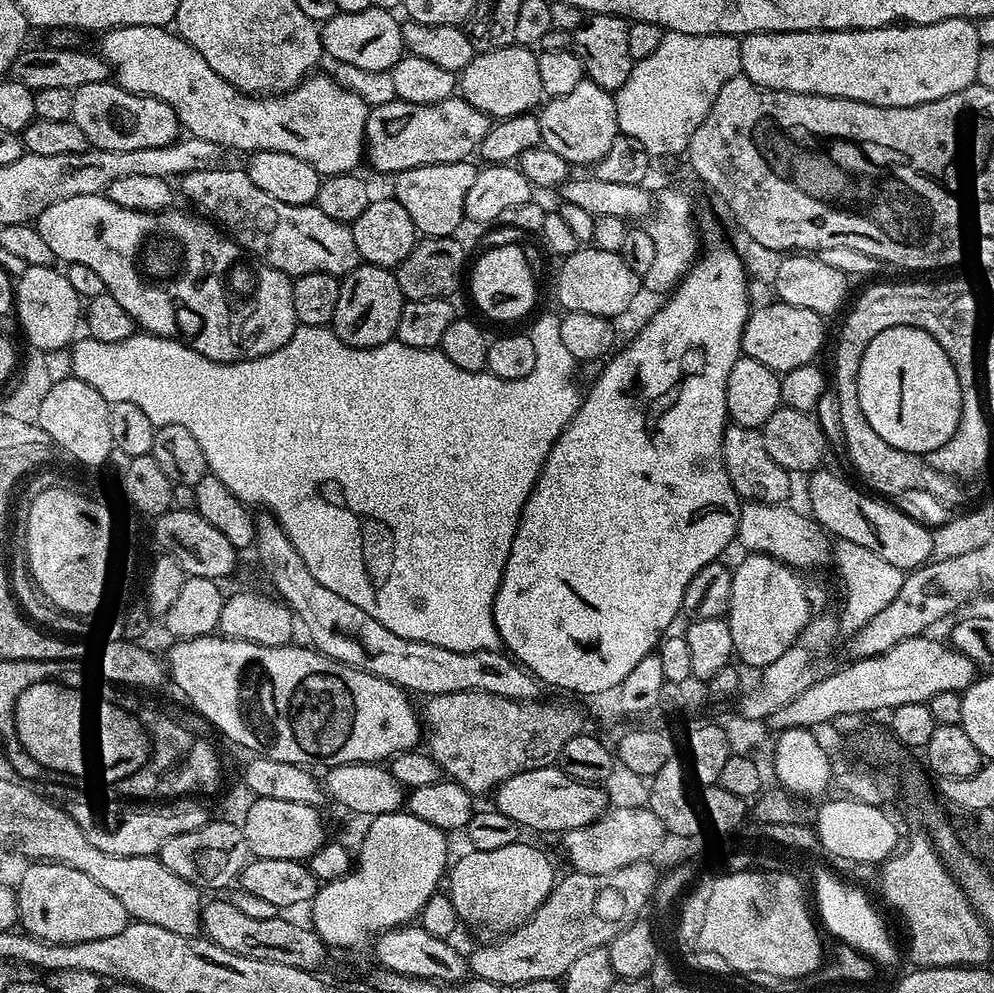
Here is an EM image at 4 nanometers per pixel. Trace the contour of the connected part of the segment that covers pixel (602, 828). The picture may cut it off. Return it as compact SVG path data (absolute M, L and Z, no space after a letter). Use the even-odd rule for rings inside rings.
M646 806L632 809L612 808L594 822L563 833L564 852L573 869L586 874L609 874L619 867L655 857L666 833L654 813Z

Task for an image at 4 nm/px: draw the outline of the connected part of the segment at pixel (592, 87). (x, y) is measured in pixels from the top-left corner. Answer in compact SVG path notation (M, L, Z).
M584 79L570 94L553 96L539 109L542 144L564 158L569 166L595 166L610 150L610 142L618 135L616 127L616 97L593 80Z

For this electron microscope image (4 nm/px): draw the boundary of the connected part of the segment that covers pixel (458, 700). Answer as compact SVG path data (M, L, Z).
M459 692L458 694L442 694L441 696L427 697L425 708L422 708L422 720L426 725L426 744L428 740L427 755L431 756L435 764L440 768L441 773L445 777L451 778L460 784L473 797L480 798L483 792L491 793L500 787L500 784L506 778L510 778L514 774L522 774L526 770L534 770L535 768L549 767L559 757L562 746L566 746L566 742L570 742L570 738L581 735L584 720L580 717L580 712L576 708L571 708L568 704L544 704L545 702L521 702L519 700L507 700L501 696L495 696L489 692Z

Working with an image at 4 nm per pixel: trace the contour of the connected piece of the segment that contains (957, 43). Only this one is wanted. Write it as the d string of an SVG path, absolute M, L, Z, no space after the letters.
M964 17L946 18L933 24L904 24L887 28L855 28L829 32L755 32L740 40L742 62L740 71L760 88L818 94L834 98L850 98L870 106L905 108L922 102L946 98L963 88L969 88L976 78L978 42L975 23Z

